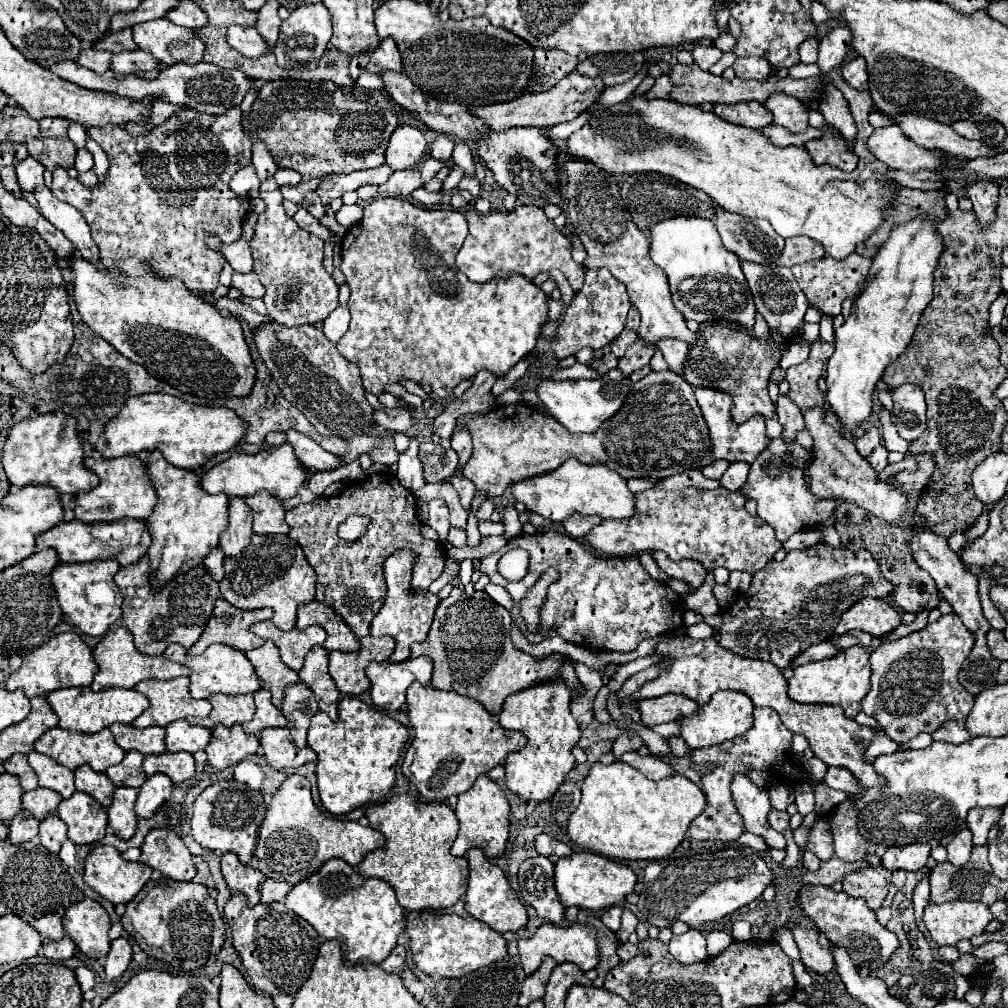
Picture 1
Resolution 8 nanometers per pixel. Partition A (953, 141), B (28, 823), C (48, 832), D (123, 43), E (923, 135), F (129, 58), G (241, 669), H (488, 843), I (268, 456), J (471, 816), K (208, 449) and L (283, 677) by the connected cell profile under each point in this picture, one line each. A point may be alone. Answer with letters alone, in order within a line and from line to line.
A E
B
C
D
F
G
H J
I
K
L

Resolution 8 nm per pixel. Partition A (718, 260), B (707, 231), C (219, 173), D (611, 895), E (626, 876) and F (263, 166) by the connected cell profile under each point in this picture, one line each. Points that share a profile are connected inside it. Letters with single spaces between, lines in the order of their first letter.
A B
C
D E
F

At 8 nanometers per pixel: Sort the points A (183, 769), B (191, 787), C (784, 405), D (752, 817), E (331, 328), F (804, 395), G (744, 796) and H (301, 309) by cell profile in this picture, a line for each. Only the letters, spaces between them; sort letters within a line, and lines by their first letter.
A
B
C
D G
E
F
H

